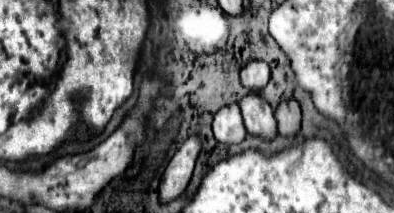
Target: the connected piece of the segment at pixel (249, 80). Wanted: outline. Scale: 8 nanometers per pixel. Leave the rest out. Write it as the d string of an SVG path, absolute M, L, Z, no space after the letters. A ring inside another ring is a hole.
M251 60L243 70L241 70L241 84L249 92L263 90L269 82L269 66L259 60Z

